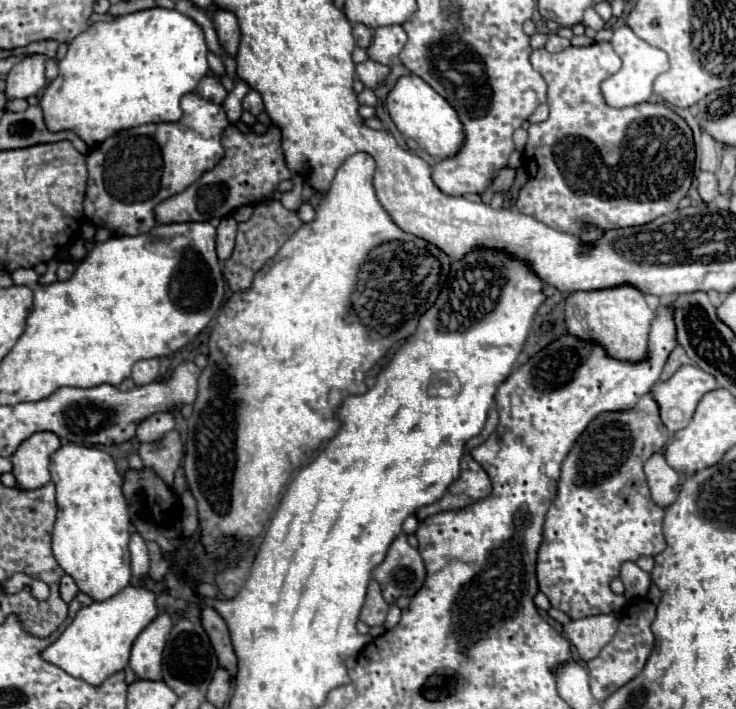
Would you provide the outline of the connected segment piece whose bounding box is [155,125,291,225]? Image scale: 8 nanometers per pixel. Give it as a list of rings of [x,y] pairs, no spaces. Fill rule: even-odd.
[[[235,125],[227,127],[221,139],[225,147],[225,157],[207,173],[203,173],[191,187],[183,193],[155,207],[155,221],[159,225],[169,223],[189,223],[189,221],[211,221],[215,217],[229,217],[241,205],[255,205],[263,197],[269,197],[279,181],[291,179],[291,171],[285,165],[279,129],[271,127],[265,135],[243,135]]]

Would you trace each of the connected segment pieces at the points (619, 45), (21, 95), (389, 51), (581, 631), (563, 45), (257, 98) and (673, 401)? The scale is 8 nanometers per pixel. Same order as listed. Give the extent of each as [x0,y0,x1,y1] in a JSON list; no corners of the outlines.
[[601,25,669,107],[5,55,45,99],[367,25,407,65],[565,615,619,661],[545,33,571,53],[243,91,263,115],[651,365,717,433]]

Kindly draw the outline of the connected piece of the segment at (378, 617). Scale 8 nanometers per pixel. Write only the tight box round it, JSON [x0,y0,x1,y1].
[361,579,389,627]

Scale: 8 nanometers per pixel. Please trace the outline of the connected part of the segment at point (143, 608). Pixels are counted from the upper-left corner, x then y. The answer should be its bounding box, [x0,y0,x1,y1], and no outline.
[41,585,157,687]

